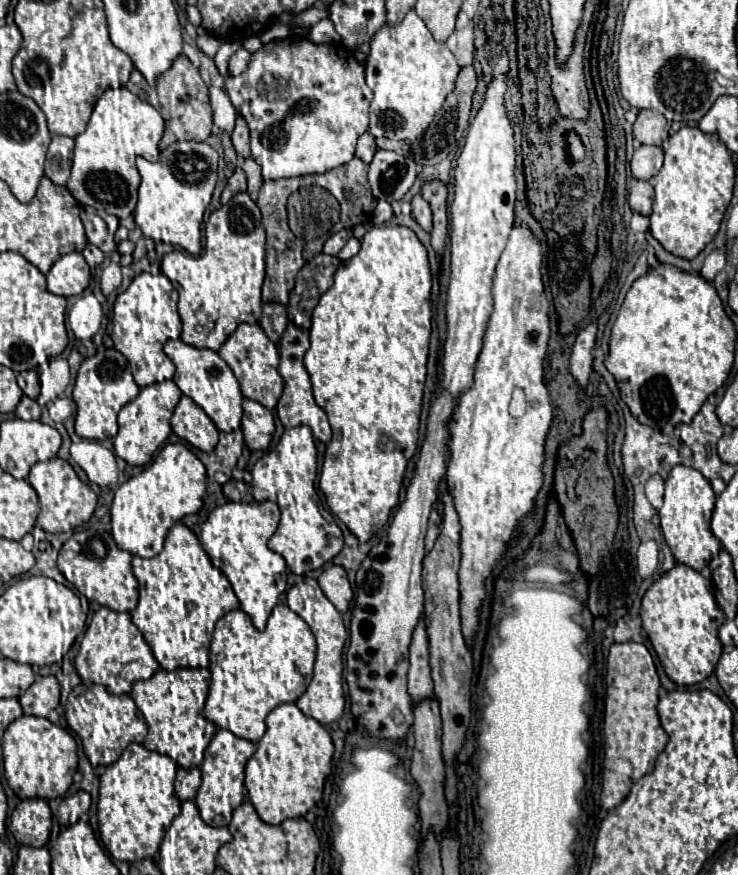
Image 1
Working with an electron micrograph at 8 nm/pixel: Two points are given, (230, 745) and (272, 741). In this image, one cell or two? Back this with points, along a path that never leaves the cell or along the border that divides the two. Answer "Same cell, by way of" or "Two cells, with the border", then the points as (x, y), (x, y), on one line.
Two cells, with the border (247, 799), (248, 791), (244, 784), (244, 772), (247, 761), (257, 751), (256, 744)

